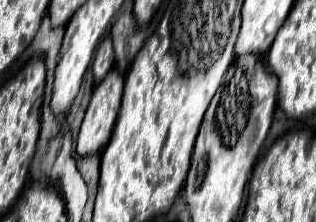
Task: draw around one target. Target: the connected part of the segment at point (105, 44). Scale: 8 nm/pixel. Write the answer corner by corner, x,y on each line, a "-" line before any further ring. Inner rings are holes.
104,37
102,43
98,45
92,61
92,73
96,83
104,79
104,75
114,67
114,51
112,51
112,39

